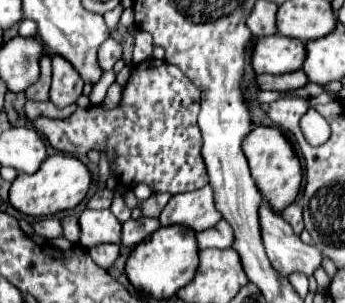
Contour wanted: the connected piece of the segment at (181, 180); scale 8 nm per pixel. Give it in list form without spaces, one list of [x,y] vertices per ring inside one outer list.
[[[149,58],[137,66],[133,66],[131,76],[127,80],[127,86],[123,88],[121,102],[115,108],[105,108],[103,104],[89,106],[85,110],[77,108],[69,118],[65,120],[51,120],[51,118],[35,118],[33,126],[43,138],[59,152],[63,154],[87,154],[89,150],[99,150],[107,156],[111,170],[115,172],[115,178],[119,184],[133,188],[135,184],[143,182],[153,192],[191,192],[207,186],[207,170],[201,158],[201,132],[197,126],[197,114],[199,114],[199,90],[177,70],[177,66],[167,64],[165,60]]]

